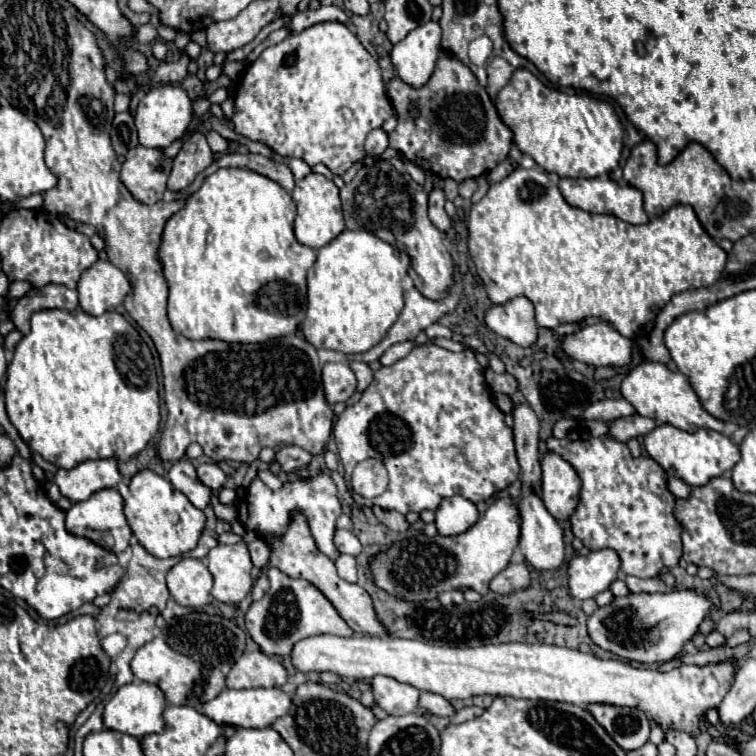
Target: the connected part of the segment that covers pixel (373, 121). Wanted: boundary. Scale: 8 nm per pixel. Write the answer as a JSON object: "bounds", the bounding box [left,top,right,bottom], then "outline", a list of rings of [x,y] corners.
{"bounds":[235,21,391,175],"outline":[[[337,21],[317,23],[299,35],[289,35],[279,45],[265,49],[253,65],[247,67],[235,93],[235,133],[265,143],[281,157],[303,159],[309,167],[323,163],[331,171],[343,175],[355,161],[365,157],[365,137],[371,129],[381,127],[389,119],[391,101],[385,93],[381,67],[361,45],[355,33]]]}

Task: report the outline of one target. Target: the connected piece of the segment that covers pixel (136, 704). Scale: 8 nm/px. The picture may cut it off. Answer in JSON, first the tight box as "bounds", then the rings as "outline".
{"bounds":[103,683,167,737],"outline":[[[127,683],[119,687],[119,691],[111,697],[111,701],[105,705],[103,713],[103,723],[107,729],[121,731],[133,737],[145,737],[151,733],[161,733],[165,723],[163,723],[163,711],[167,707],[165,695],[157,685],[151,683]]]}

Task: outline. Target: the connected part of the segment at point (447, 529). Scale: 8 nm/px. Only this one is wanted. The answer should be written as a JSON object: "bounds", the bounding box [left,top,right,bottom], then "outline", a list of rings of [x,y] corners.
{"bounds":[435,495,479,535],"outline":[[[461,495],[443,499],[435,511],[435,527],[439,535],[459,535],[467,531],[479,519],[475,503]]]}

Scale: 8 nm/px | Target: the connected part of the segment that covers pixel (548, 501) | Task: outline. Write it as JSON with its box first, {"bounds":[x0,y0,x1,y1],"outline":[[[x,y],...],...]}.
{"bounds":[541,453,581,519],"outline":[[[547,453],[541,461],[543,469],[543,493],[541,499],[547,511],[559,519],[569,519],[579,505],[581,479],[575,469],[559,455]]]}

